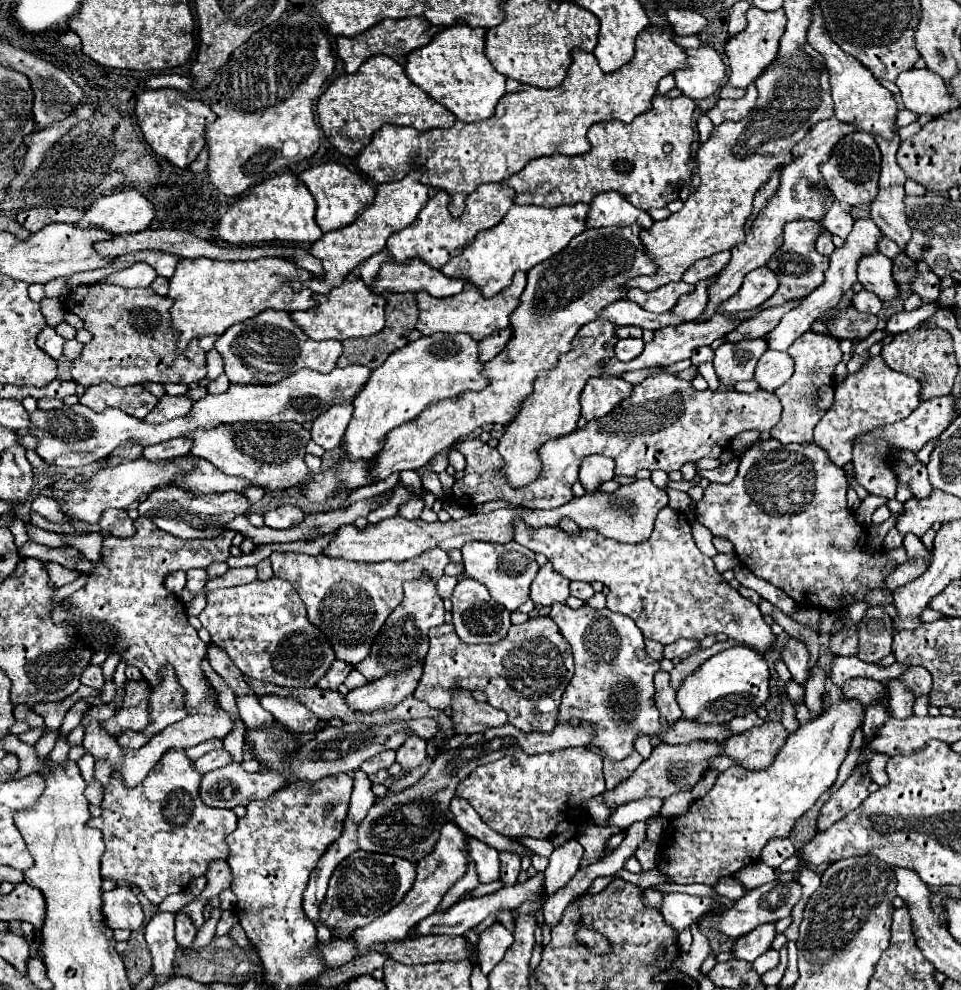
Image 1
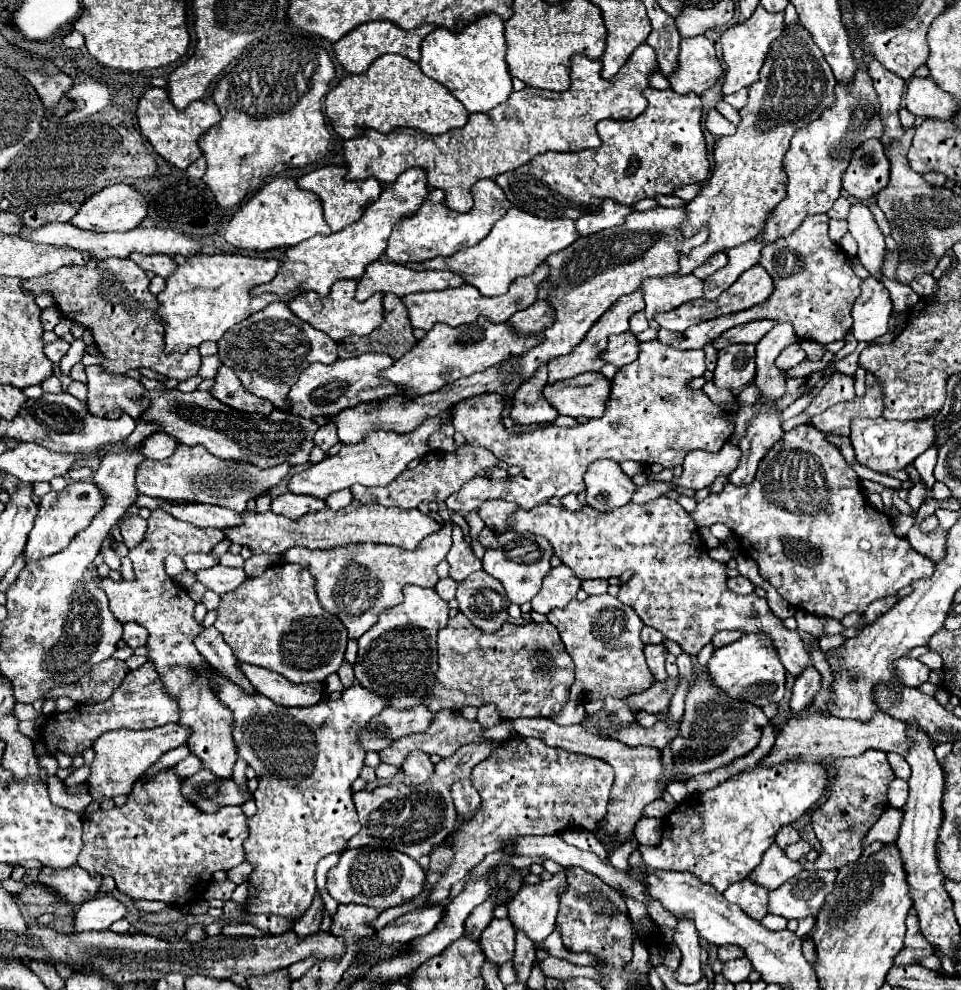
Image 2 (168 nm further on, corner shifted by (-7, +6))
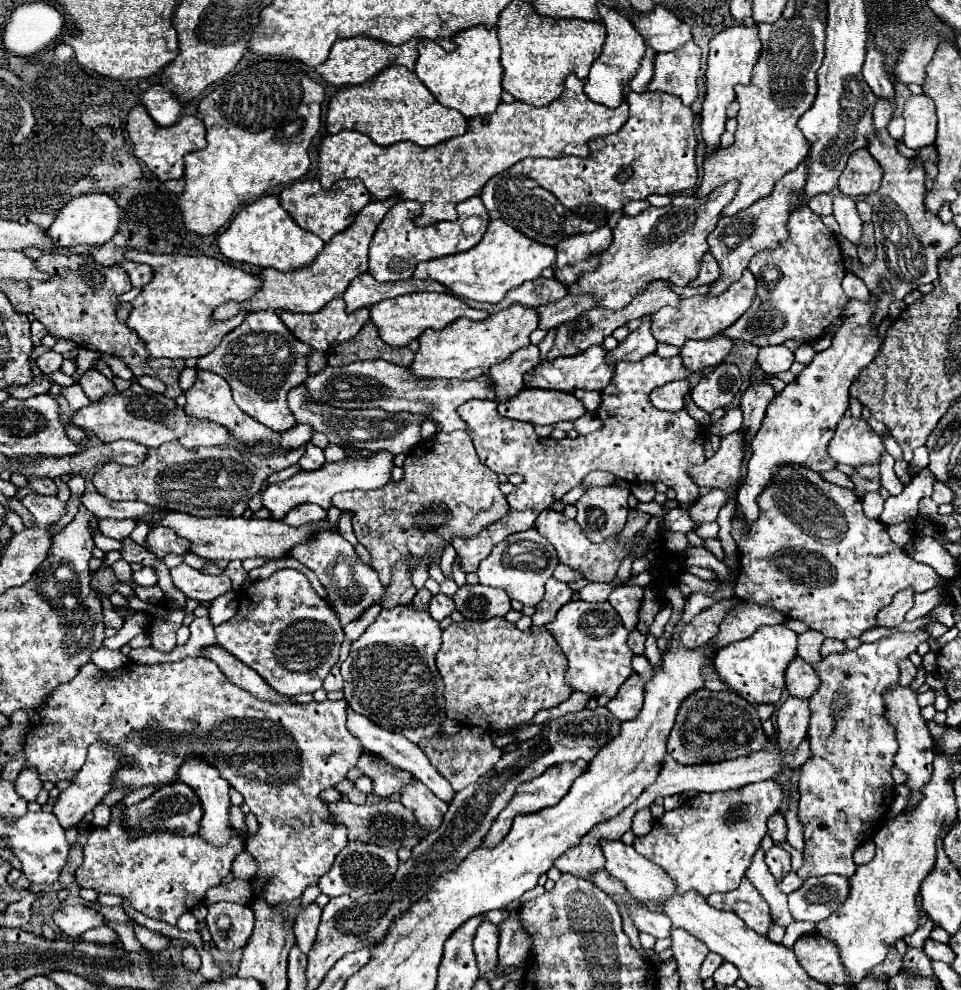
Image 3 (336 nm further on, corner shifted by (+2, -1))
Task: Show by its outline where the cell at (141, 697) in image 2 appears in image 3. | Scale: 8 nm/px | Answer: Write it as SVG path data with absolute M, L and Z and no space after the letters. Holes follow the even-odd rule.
M183 658L179 662L153 666L127 662L113 672L103 672L87 664L71 682L55 688L39 714L41 722L27 732L23 750L27 754L25 766L37 768L43 782L49 780L55 784L73 778L85 762L89 744L95 740L105 740L125 756L125 768L115 776L113 786L131 786L137 790L147 784L171 784L173 778L177 778L177 768L191 754L203 756L219 768L221 776L243 794L245 804L259 822L259 830L245 840L245 850L257 862L251 890L255 900L263 900L273 908L301 898L307 886L317 884L319 878L329 872L337 852L349 842L347 828L343 828L343 824L331 824L327 802L321 800L321 792L345 780L349 768L353 768L363 754L359 740L347 732L345 700L269 704L231 684L215 662Z

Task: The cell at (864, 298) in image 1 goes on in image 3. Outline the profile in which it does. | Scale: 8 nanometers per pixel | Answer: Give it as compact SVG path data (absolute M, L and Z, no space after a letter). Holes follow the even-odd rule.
M847 274L847 276L843 278L843 290L845 290L845 294L847 294L849 298L855 298L855 300L859 300L859 302L867 302L867 300L871 298L867 286L865 286L863 280L857 278L855 274Z

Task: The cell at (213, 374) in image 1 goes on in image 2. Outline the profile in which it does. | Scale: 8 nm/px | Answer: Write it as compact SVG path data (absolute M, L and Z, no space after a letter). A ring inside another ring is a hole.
M210 355L210 357L202 357L202 367L198 371L198 375L202 379L212 379L216 375L216 369L220 367L220 359L216 355Z

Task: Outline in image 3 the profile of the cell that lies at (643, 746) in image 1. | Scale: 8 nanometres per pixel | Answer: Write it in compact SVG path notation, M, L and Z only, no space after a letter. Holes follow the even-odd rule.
M635 656L633 658L633 672L627 682L621 684L617 696L609 700L607 708L609 712L619 720L635 720L635 716L641 712L643 704L643 694L645 694L645 684L653 676L653 666L645 656Z

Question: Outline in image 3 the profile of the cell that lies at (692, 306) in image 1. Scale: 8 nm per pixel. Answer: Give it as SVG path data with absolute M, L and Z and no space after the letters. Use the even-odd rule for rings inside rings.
M799 164L797 170L789 172L787 176L783 176L775 184L775 190L771 192L769 198L759 200L757 204L753 204L751 208L745 208L743 212L737 212L735 216L719 220L717 228L707 238L709 252L715 256L715 260L719 264L719 270L721 270L719 280L715 280L715 284L709 286L709 296L717 296L717 294L725 292L727 286L737 282L739 276L743 274L743 270L747 268L749 260L757 252L779 248L779 244L787 238L787 220L789 220L789 214L791 214L791 208L793 208L789 204L789 194L791 192L803 192L805 178L807 178L807 164ZM727 242L737 242L737 244L727 246Z

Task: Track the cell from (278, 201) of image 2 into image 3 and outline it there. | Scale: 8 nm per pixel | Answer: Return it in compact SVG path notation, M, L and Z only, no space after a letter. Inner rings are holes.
M275 194L261 196L259 200L241 208L241 212L231 220L229 228L217 240L219 252L233 262L247 262L261 268L273 266L283 272L311 264L323 244L325 242L319 236L299 228L295 220L291 220L289 212L283 210L279 196Z

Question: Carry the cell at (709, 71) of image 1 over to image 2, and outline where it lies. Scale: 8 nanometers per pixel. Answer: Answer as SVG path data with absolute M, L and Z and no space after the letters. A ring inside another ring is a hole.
M698 35L692 39L682 39L678 67L668 77L668 81L672 91L680 95L700 95L702 91L710 89L722 73L724 69L722 63L716 59L714 45L704 35Z

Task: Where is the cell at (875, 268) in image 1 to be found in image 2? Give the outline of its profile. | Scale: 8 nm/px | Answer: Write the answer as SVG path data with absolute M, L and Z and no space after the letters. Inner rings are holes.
M854 203L846 217L848 231L858 243L858 259L870 271L872 277L882 275L882 261L884 261L884 235L878 229L870 209L866 205Z

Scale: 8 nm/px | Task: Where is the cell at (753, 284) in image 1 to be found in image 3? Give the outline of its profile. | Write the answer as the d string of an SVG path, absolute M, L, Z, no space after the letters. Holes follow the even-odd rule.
M749 270L743 272L741 280L737 280L735 284L731 284L723 294L719 296L693 296L693 298L685 298L681 300L679 306L675 308L661 308L655 314L655 322L653 322L653 336L657 342L667 342L673 346L683 346L685 340L707 340L713 338L717 334L721 334L723 328L731 326L735 320L739 320L745 310L751 306L751 300L755 298L757 292L757 284L755 278Z

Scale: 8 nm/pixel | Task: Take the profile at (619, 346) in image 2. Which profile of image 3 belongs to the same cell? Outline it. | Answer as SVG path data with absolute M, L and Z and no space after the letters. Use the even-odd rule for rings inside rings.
M591 346L587 352L581 352L577 356L563 356L555 362L543 362L539 364L533 374L525 374L525 386L527 388L545 388L545 390L563 390L563 392L575 392L577 388L585 390L603 390L615 374L615 364L607 364L607 350L601 346Z

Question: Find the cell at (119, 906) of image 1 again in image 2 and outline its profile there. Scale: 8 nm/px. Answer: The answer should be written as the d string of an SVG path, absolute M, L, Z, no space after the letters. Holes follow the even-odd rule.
M112 895L94 897L76 909L74 929L76 931L90 931L90 929L104 931L104 929L110 929L114 921L124 919L124 915L126 915L124 905Z

